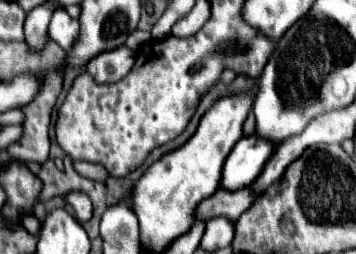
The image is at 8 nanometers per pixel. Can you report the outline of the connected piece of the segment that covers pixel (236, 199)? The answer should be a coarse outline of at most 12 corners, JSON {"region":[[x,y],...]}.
{"region":[[251,187],[219,189],[201,201],[197,219],[235,221],[255,203]]}

